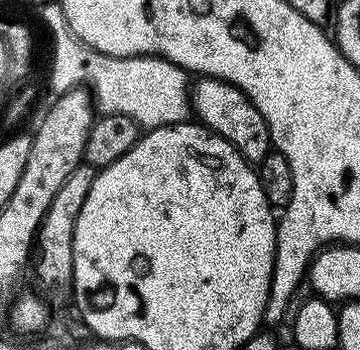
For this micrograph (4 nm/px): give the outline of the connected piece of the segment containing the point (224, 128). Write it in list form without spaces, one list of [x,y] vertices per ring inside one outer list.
[[[200,77],[190,89],[190,109],[195,120],[205,129],[212,130],[222,139],[226,139],[241,153],[245,161],[259,163],[273,148],[270,131],[266,127],[266,119],[250,103],[250,99],[238,87],[213,77]]]

